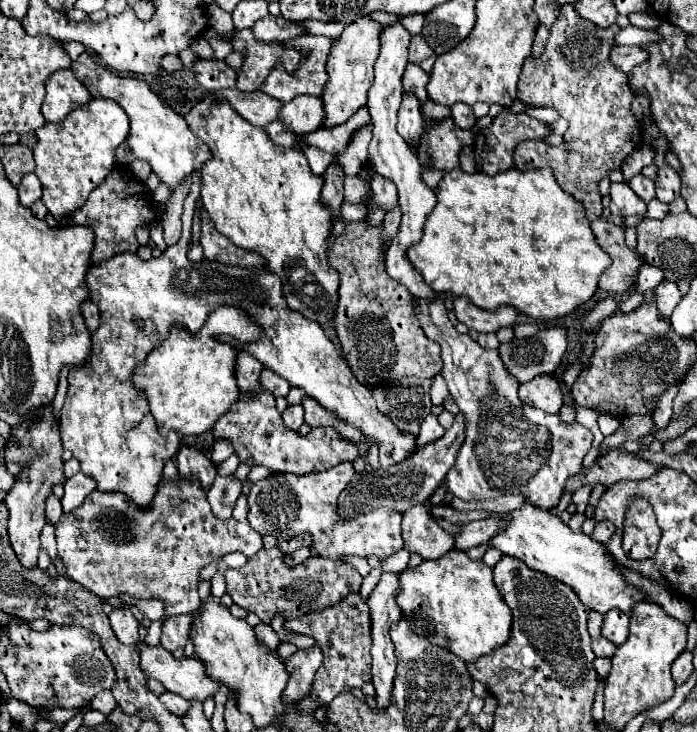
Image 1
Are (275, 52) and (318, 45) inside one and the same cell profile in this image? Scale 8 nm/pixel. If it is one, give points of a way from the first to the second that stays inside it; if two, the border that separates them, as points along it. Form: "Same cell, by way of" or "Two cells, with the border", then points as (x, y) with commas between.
Two cells, with the border (294, 69), (300, 62), (300, 59), (304, 57), (304, 54), (301, 54), (301, 52), (294, 48), (287, 48), (284, 43)

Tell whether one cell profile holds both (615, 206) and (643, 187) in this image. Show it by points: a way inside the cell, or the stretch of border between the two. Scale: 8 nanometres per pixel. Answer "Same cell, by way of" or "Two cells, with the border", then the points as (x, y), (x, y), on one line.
Two cells, with the border (628, 183), (629, 188), (631, 188), (631, 190), (633, 190), (633, 192), (635, 192), (635, 194), (639, 196), (641, 200), (644, 200), (646, 203)

